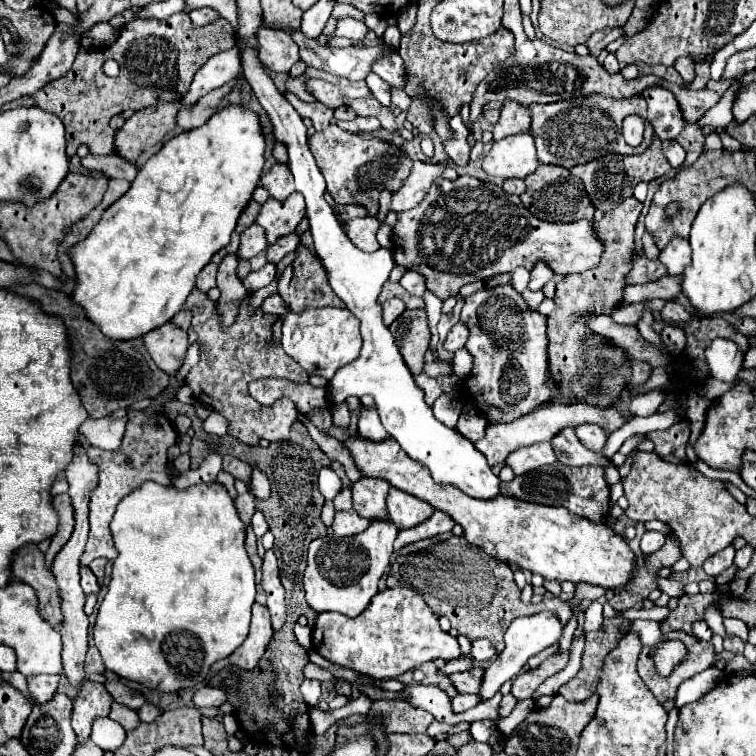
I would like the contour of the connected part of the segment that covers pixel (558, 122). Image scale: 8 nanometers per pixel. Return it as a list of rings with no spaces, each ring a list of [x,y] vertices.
[[[581,96],[577,100],[559,100],[551,104],[529,104],[531,110],[531,132],[535,138],[535,148],[541,164],[557,164],[563,168],[573,168],[589,160],[601,158],[605,154],[641,154],[649,148],[655,138],[653,126],[645,124],[645,138],[641,146],[633,148],[625,142],[621,134],[621,122],[629,114],[647,116],[647,104],[643,96],[631,96],[629,100],[609,100],[603,96]]]

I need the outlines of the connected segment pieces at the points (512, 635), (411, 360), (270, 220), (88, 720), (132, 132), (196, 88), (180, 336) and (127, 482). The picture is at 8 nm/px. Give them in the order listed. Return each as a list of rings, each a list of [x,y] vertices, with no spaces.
[[[539,612],[539,614],[533,614],[533,616],[525,616],[525,618],[513,620],[511,626],[505,632],[505,650],[485,670],[485,676],[483,676],[483,682],[481,682],[481,688],[479,688],[479,702],[493,698],[507,680],[513,680],[521,672],[523,664],[533,654],[539,654],[541,650],[545,650],[551,644],[557,644],[559,638],[561,638],[561,630],[563,630],[561,622],[551,612]]]
[[[405,310],[391,326],[389,326],[395,344],[413,372],[413,376],[421,374],[423,370],[423,356],[429,348],[431,332],[427,328],[427,314],[425,310]]]
[[[293,192],[287,200],[277,202],[275,198],[269,198],[263,206],[261,212],[257,214],[255,224],[259,224],[265,230],[269,246],[277,242],[277,238],[291,234],[297,224],[305,216],[305,200],[301,194]]]
[[[85,680],[85,684],[81,686],[81,692],[73,702],[73,716],[71,716],[71,726],[77,734],[79,744],[83,744],[83,740],[89,738],[93,720],[109,714],[111,704],[113,700],[103,684]]]
[[[179,102],[173,104],[153,104],[145,110],[135,112],[115,136],[115,152],[131,162],[139,158],[141,152],[155,146],[167,132],[175,128],[175,116],[179,112]]]
[[[231,48],[231,50],[225,50],[225,52],[211,56],[207,60],[207,64],[201,66],[199,72],[195,74],[193,84],[191,84],[189,92],[183,96],[181,104],[183,106],[197,104],[197,100],[201,96],[205,96],[207,92],[211,92],[211,90],[223,86],[225,82],[233,80],[239,72],[241,72],[241,58],[239,58],[237,48]]]
[[[167,322],[159,328],[155,328],[153,332],[145,334],[143,338],[147,352],[151,354],[153,362],[167,374],[177,372],[183,362],[185,362],[185,354],[187,354],[187,332],[181,330],[179,326],[175,326],[173,322]]]
[[[129,410],[125,438],[119,450],[115,452],[105,452],[99,448],[87,450],[89,460],[99,466],[99,486],[91,494],[91,504],[89,504],[91,530],[89,530],[85,552],[81,556],[81,566],[89,566],[91,560],[95,558],[107,558],[107,560],[117,558],[117,548],[113,546],[113,536],[109,530],[109,522],[115,514],[115,508],[127,494],[131,494],[147,480],[153,480],[157,484],[161,482],[163,486],[171,486],[171,480],[167,476],[167,448],[175,442],[177,442],[177,432],[165,414],[157,412],[149,416],[141,410]]]

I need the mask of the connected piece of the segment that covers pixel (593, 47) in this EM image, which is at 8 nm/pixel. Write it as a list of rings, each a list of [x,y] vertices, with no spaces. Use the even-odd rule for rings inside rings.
[[[613,28],[613,30],[601,30],[601,32],[595,32],[595,34],[587,40],[587,48],[589,48],[591,56],[599,56],[599,54],[601,54],[601,50],[603,50],[609,42],[617,40],[619,36],[621,36],[621,28]]]

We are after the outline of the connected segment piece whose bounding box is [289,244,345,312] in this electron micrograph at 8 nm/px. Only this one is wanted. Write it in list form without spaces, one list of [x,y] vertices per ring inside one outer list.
[[[305,244],[299,246],[297,258],[293,262],[293,272],[295,274],[289,284],[289,306],[295,312],[301,312],[303,308],[345,306],[337,296],[333,296],[321,260]]]

